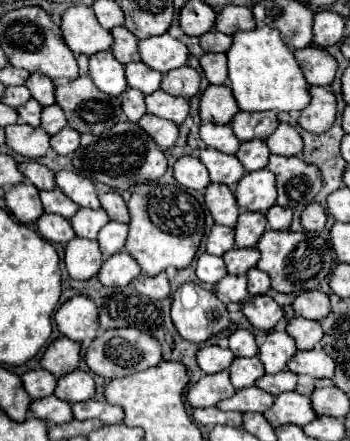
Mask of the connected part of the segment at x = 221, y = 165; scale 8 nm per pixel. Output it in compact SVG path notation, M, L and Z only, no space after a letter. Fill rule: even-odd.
M212 148L200 150L200 160L208 168L210 180L218 182L218 184L234 186L246 174L246 168L242 166L242 162L236 156L222 154L222 152L212 150Z

